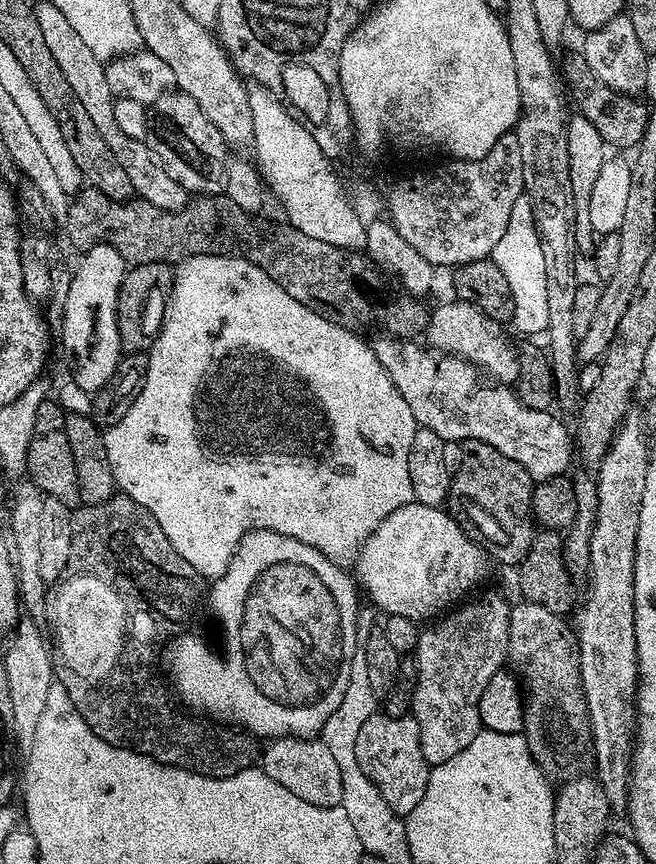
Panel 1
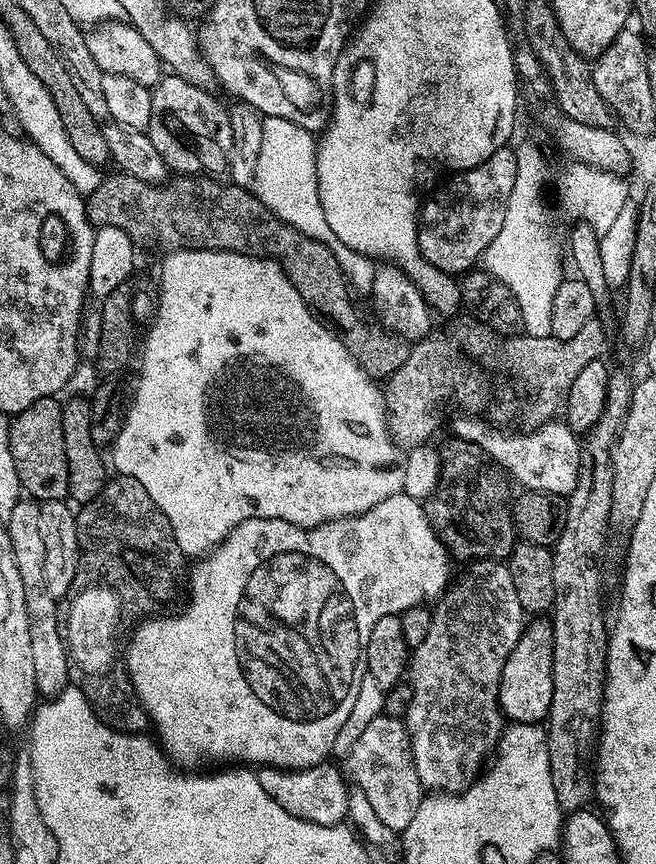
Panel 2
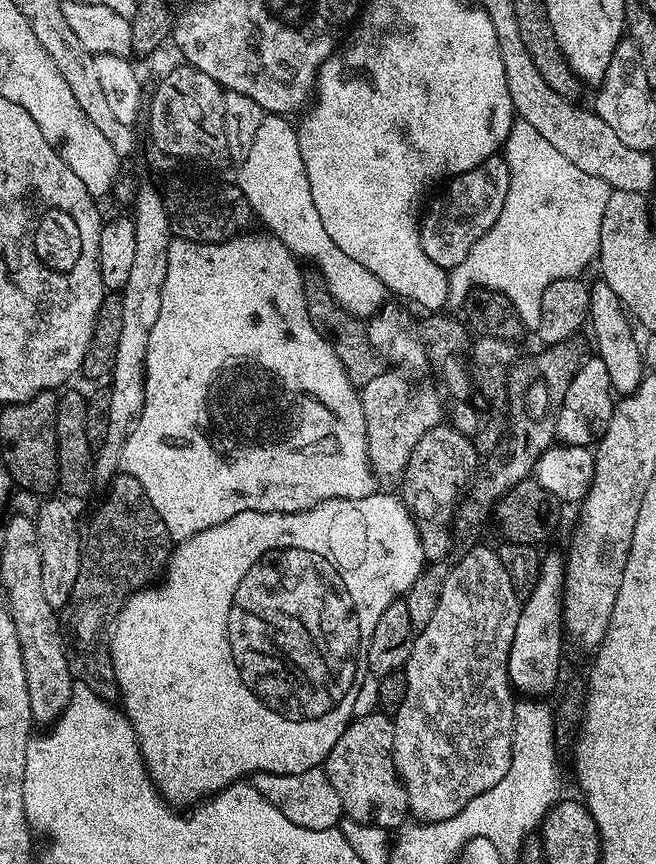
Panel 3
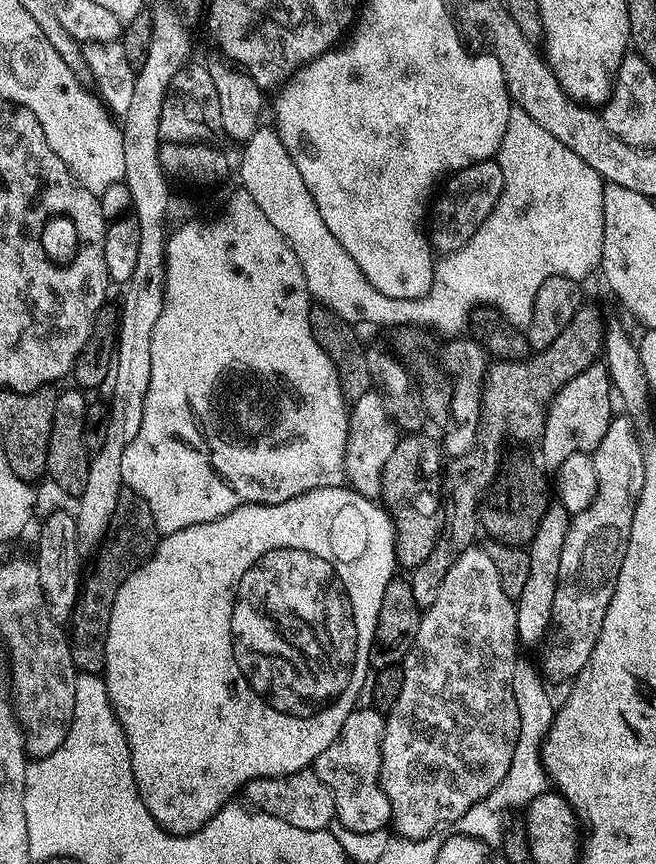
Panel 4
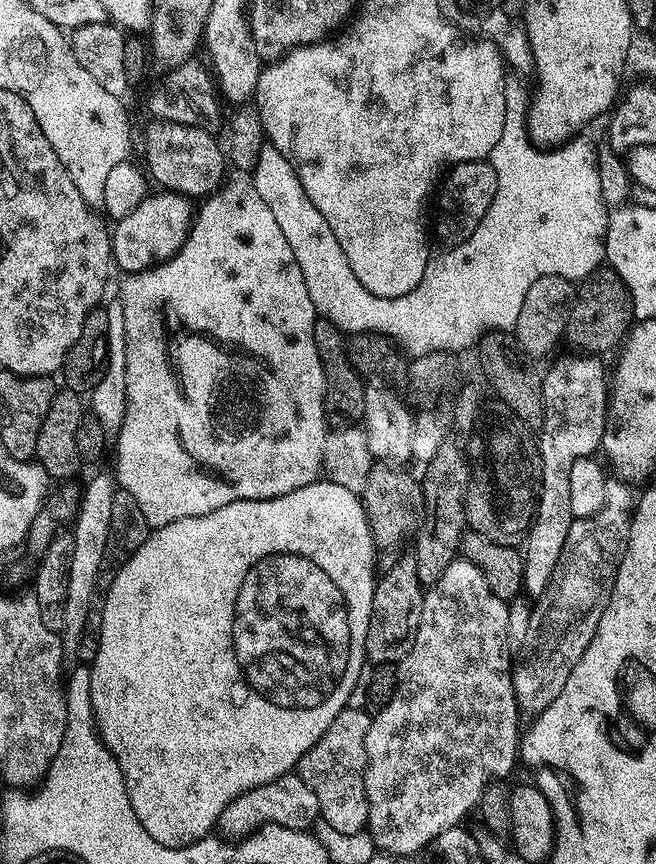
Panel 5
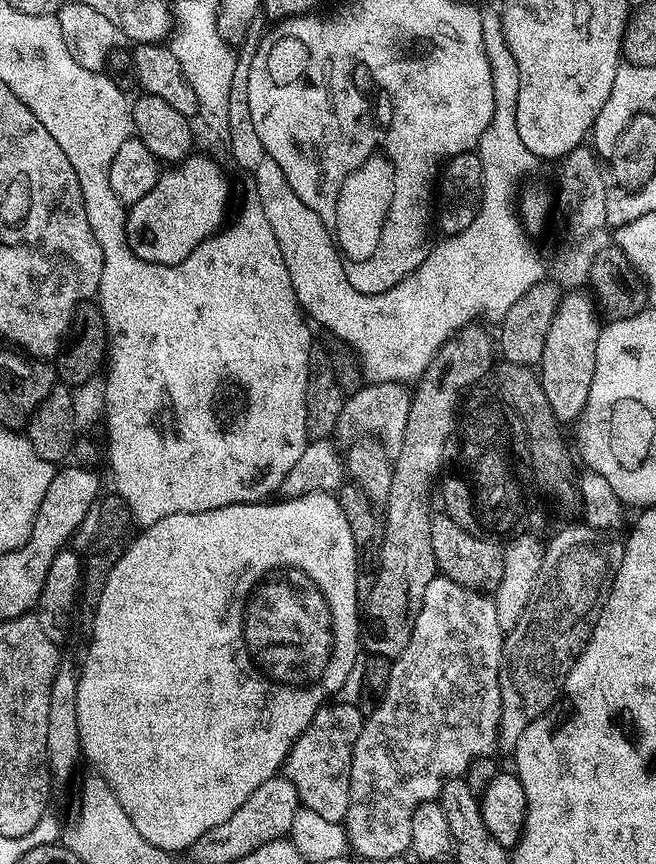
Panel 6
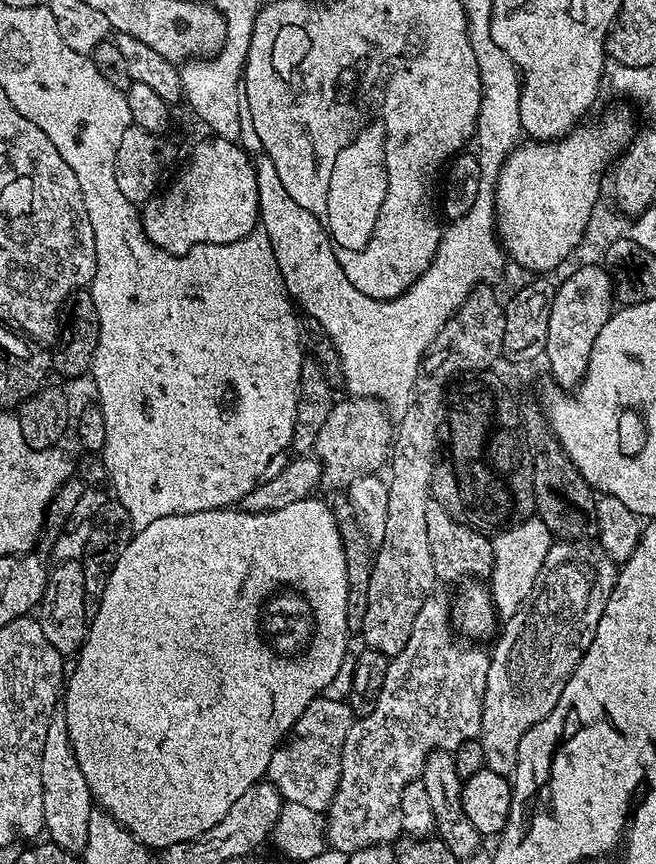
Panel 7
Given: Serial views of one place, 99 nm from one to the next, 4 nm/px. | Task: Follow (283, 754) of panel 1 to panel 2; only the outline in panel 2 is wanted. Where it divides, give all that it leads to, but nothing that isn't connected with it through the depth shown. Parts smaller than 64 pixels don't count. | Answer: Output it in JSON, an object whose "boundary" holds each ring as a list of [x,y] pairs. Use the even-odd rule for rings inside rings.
{"boundary":[[[332,762],[315,764],[309,768],[270,768],[261,767],[256,772],[262,790],[278,802],[290,814],[312,823],[334,825],[341,823],[348,815],[349,785],[345,775]],[[337,768],[337,769],[336,769]],[[345,784],[345,785],[344,785]]]}

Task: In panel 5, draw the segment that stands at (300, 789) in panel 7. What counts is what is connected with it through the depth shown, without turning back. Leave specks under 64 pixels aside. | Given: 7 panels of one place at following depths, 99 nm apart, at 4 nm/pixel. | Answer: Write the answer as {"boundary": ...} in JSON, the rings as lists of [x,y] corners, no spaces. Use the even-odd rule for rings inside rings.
{"boundary":[[[355,706],[343,708],[334,718],[334,722],[330,722],[330,726],[326,726],[326,734],[322,734],[322,738],[318,738],[318,742],[314,742],[314,746],[310,746],[310,750],[306,750],[306,754],[298,765],[298,774],[302,778],[302,782],[306,782],[306,786],[310,786],[310,790],[314,790],[314,795],[318,797],[321,817],[330,826],[334,826],[336,830],[340,830],[344,834],[363,832],[368,827],[364,767],[368,761],[366,758],[366,730],[370,730],[372,716],[363,707],[361,708],[355,708]]]}

